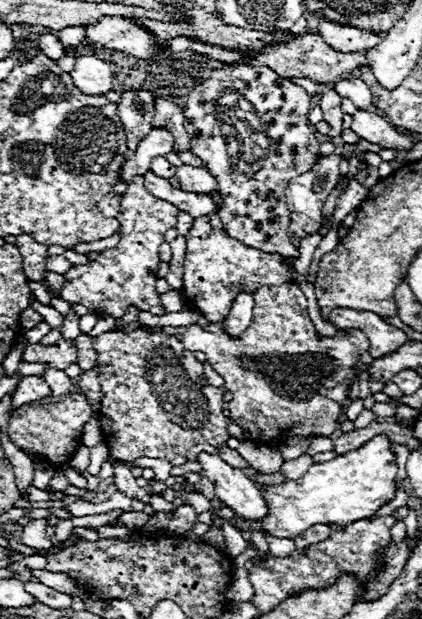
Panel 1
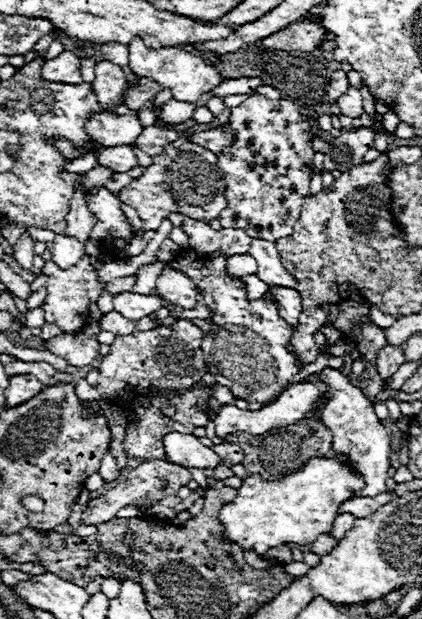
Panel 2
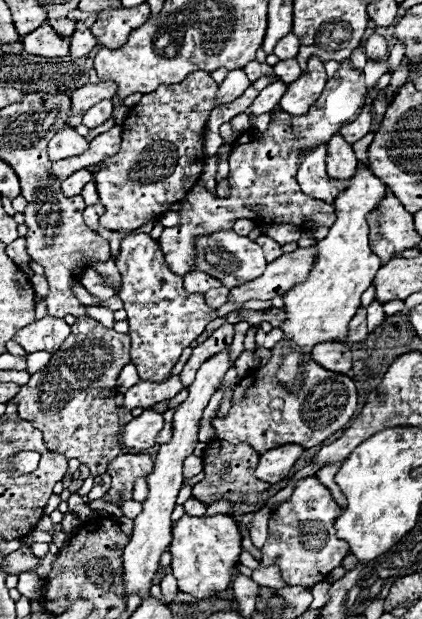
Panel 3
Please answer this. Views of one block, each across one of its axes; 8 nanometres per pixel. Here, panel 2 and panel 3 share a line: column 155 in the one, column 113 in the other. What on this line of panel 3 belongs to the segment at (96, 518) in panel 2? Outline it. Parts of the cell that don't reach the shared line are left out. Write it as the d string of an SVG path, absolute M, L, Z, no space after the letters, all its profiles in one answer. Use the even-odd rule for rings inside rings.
M120 454L108 464L108 474L112 478L112 486L102 500L112 504L124 504L132 500L132 488L136 478L146 478L152 472L150 454Z

